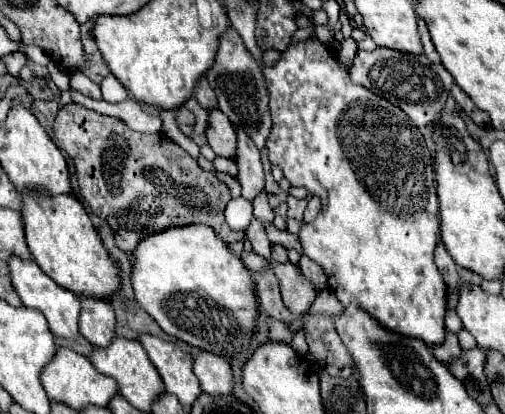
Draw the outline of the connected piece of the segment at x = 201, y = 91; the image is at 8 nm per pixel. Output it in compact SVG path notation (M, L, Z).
M201 78L201 80L199 80L199 84L197 84L197 88L195 88L195 98L197 98L197 102L201 104L201 108L205 108L205 110L217 108L217 96L215 96L215 92L211 90L207 78Z

